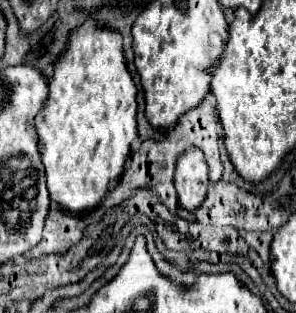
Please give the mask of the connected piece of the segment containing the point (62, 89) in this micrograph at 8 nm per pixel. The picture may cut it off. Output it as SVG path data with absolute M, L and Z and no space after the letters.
M93 20L71 32L67 50L55 64L55 74L49 82L49 98L35 118L39 134L39 152L45 166L45 178L51 198L67 212L85 212L101 204L111 184L123 172L131 154L131 142L137 138L137 88L125 66L121 34L111 28L101 28Z

